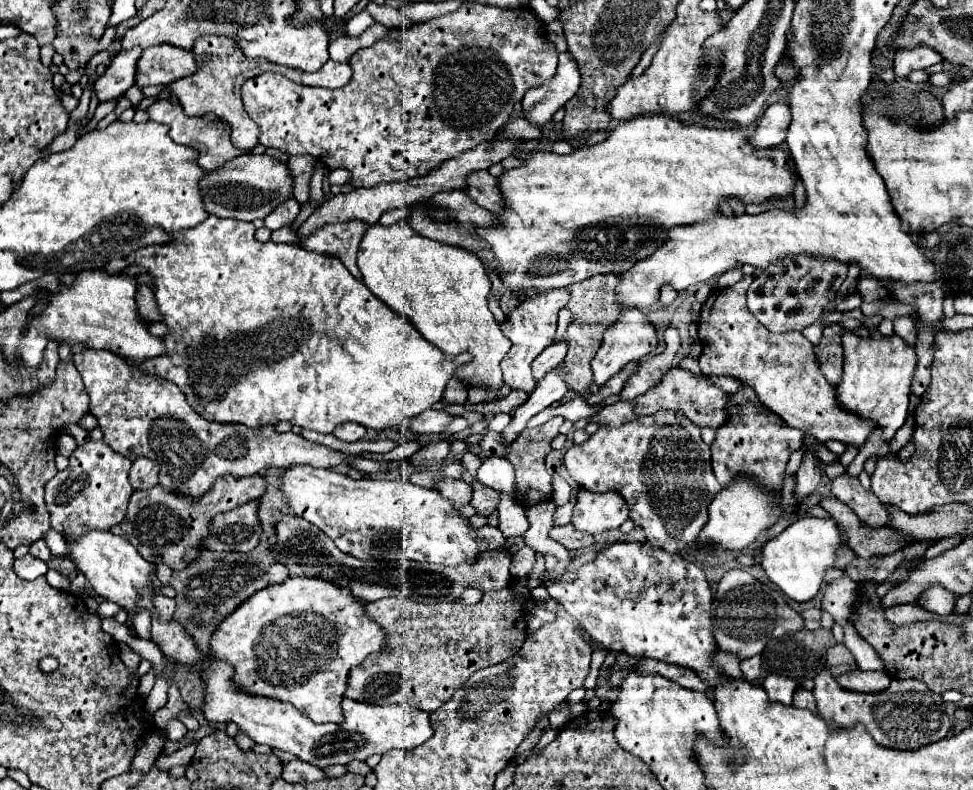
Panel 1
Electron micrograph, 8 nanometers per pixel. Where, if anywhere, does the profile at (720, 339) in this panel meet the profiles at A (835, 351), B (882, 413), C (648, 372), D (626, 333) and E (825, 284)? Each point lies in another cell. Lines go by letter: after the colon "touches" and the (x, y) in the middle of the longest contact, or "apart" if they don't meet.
A: touches (821, 368)
B: touches (852, 411)
C: apart
D: apart
E: touches (759, 320)

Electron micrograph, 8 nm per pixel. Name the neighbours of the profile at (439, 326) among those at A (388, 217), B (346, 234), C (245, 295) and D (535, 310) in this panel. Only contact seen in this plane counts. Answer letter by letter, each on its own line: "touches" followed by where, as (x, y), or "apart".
A: touches (391, 223)
B: touches (357, 253)
C: touches (407, 319)
D: touches (506, 353)

